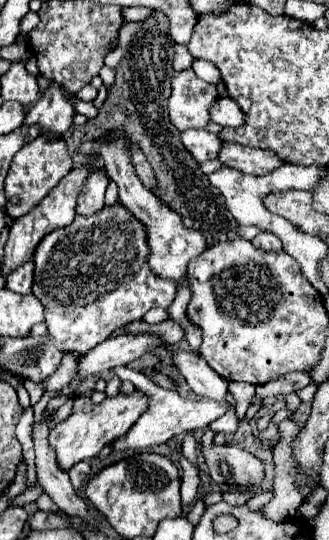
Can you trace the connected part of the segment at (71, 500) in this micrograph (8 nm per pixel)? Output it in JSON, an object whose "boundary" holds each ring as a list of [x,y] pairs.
{"boundary":[[[42,412],[42,420],[34,424],[32,428],[32,440],[34,440],[34,450],[36,450],[36,478],[44,492],[56,502],[56,506],[72,516],[80,516],[90,524],[94,522],[96,512],[88,510],[86,502],[78,498],[74,492],[68,474],[56,464],[56,452],[48,442],[48,432],[50,424],[54,420],[54,414]]]}

